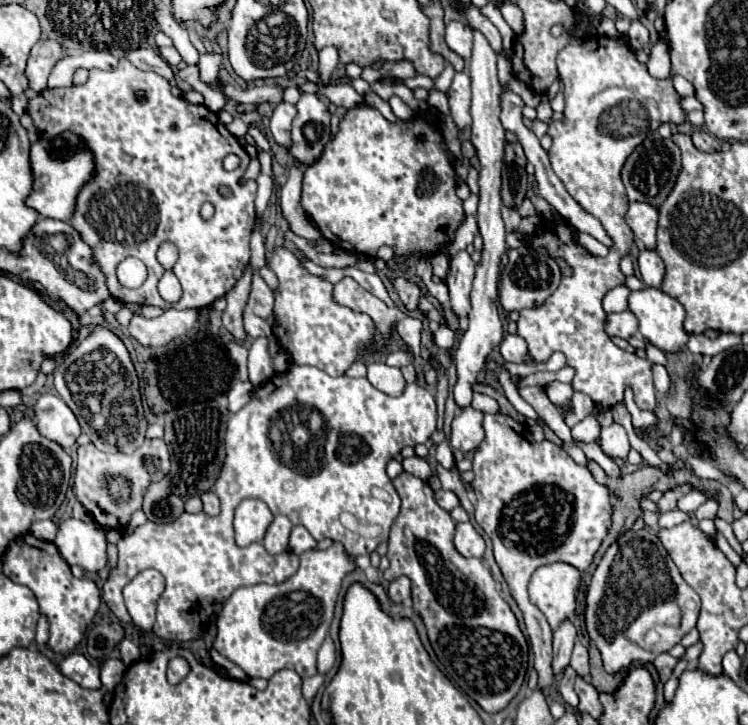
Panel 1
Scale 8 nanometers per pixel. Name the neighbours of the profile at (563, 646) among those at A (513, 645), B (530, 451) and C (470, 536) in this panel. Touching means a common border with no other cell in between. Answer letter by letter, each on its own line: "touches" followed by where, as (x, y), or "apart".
A: apart
B: touches (552, 654)
C: apart

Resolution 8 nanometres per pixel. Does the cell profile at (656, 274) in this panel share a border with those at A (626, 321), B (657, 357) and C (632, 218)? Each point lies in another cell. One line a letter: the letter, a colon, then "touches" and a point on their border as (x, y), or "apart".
A: apart
B: apart
C: touches (647, 248)

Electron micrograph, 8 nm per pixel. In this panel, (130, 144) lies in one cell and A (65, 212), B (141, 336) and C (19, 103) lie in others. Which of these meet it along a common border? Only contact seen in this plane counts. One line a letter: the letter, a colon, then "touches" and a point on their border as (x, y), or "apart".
A: touches (90, 151)
B: touches (182, 309)
C: touches (29, 100)

